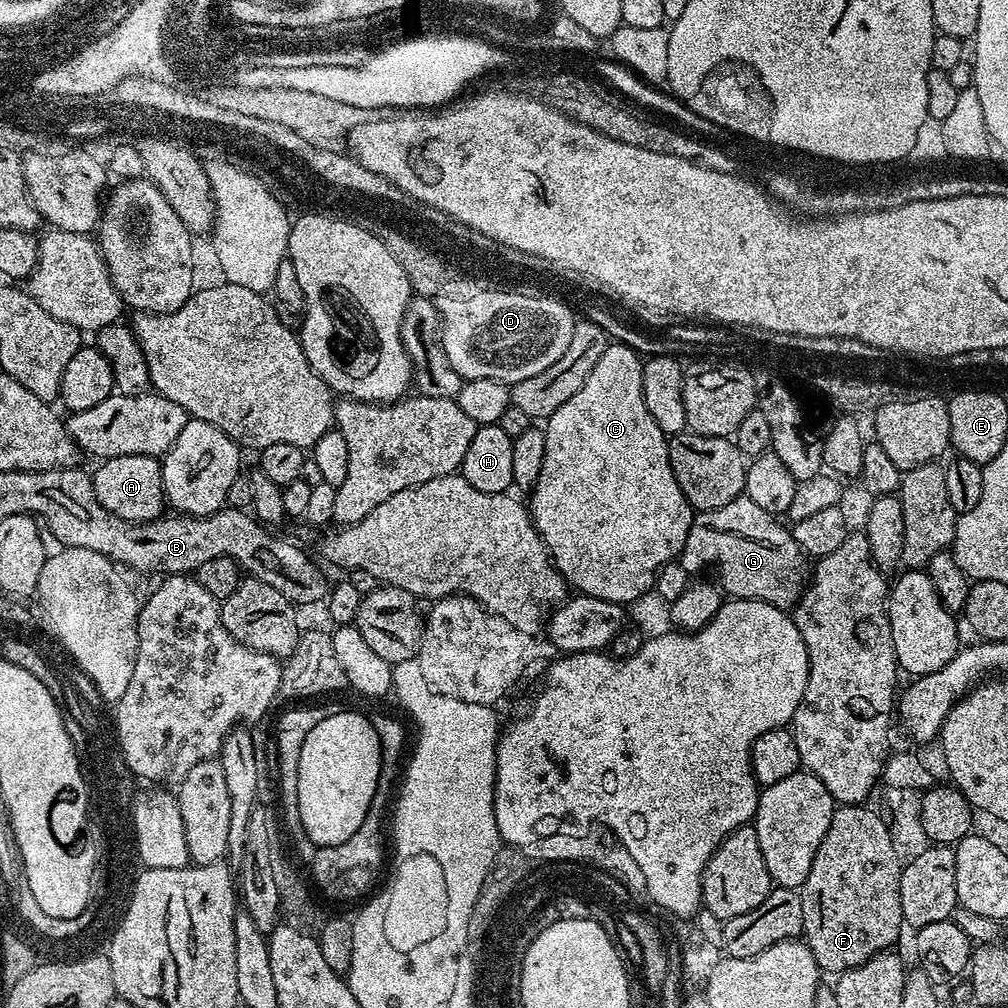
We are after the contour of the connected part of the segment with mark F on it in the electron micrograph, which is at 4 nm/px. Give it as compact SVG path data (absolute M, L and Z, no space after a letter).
M842 804L832 815L830 830L814 854L814 866L810 866L810 878L800 887L803 939L814 954L816 964L825 973L848 972L854 966L864 964L871 956L889 951L897 943L904 915L900 901L900 870L902 856L892 841L889 821L884 820L864 804Z

